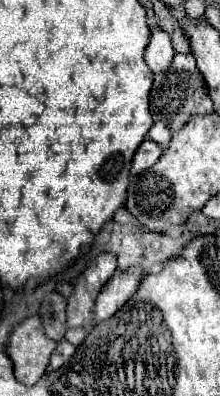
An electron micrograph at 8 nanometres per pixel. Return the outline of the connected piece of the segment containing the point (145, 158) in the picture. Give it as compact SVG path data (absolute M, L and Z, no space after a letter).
M148 139L142 141L142 145L140 145L140 147L136 149L136 153L134 153L130 173L132 173L132 175L138 175L138 173L150 169L160 155L162 155L162 149L160 149L154 141L148 141Z

